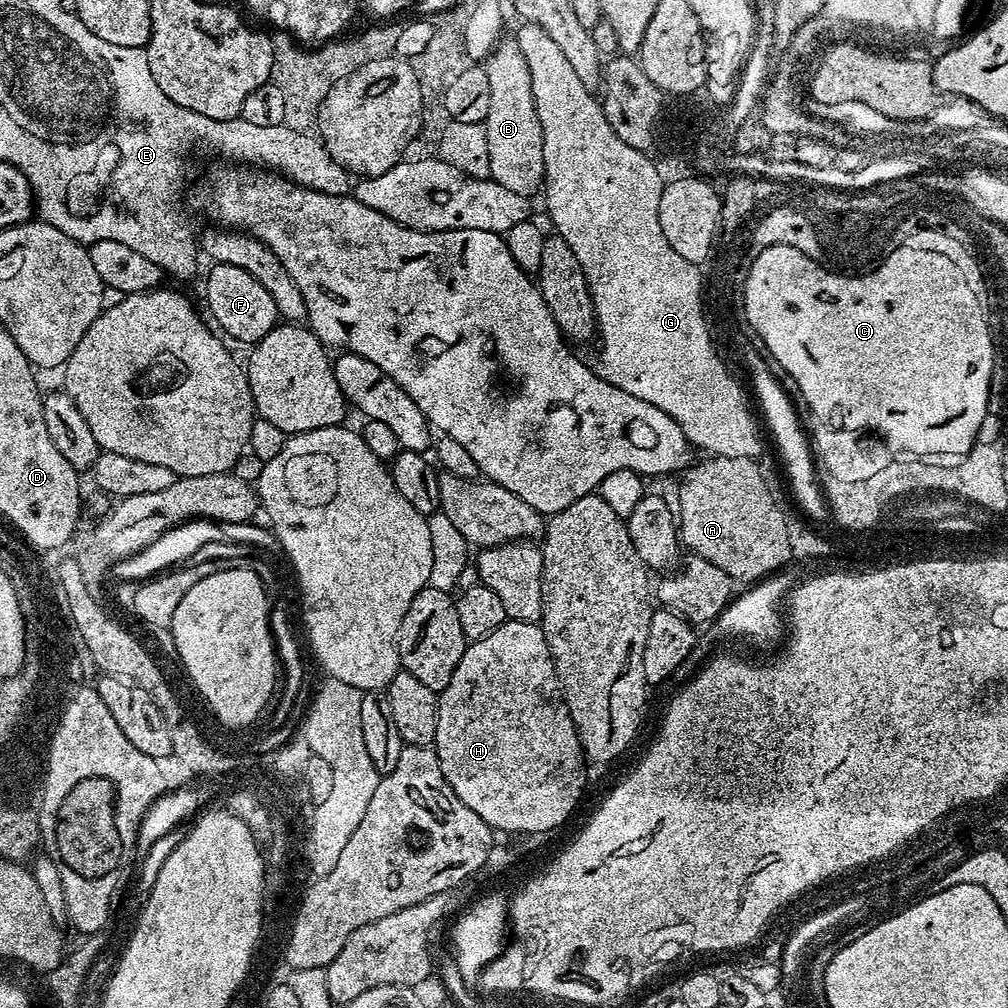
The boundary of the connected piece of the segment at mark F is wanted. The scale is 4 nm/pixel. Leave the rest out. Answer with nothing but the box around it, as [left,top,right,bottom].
[204,264,278,346]

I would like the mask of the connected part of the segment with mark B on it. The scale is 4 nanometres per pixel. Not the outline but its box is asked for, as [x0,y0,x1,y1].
[484,34,546,197]

